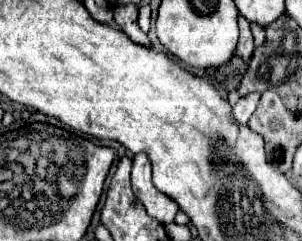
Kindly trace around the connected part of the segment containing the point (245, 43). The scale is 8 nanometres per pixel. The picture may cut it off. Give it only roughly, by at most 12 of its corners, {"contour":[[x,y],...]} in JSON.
{"contour":[[238,17],[240,41],[236,55],[244,61],[252,57],[252,39],[248,19]]}

